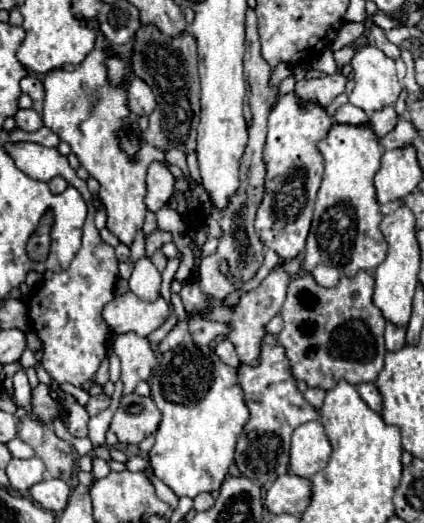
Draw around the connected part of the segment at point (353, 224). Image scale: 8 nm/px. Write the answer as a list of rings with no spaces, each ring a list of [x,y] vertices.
[[[334,122],[328,134],[318,142],[318,150],[324,156],[324,178],[318,190],[318,198],[314,206],[314,220],[312,220],[312,228],[306,242],[304,270],[308,270],[320,286],[334,286],[342,276],[352,276],[362,268],[374,270],[386,258],[388,244],[380,230],[382,212],[376,202],[376,190],[374,190],[374,174],[380,168],[382,146],[370,124]]]

